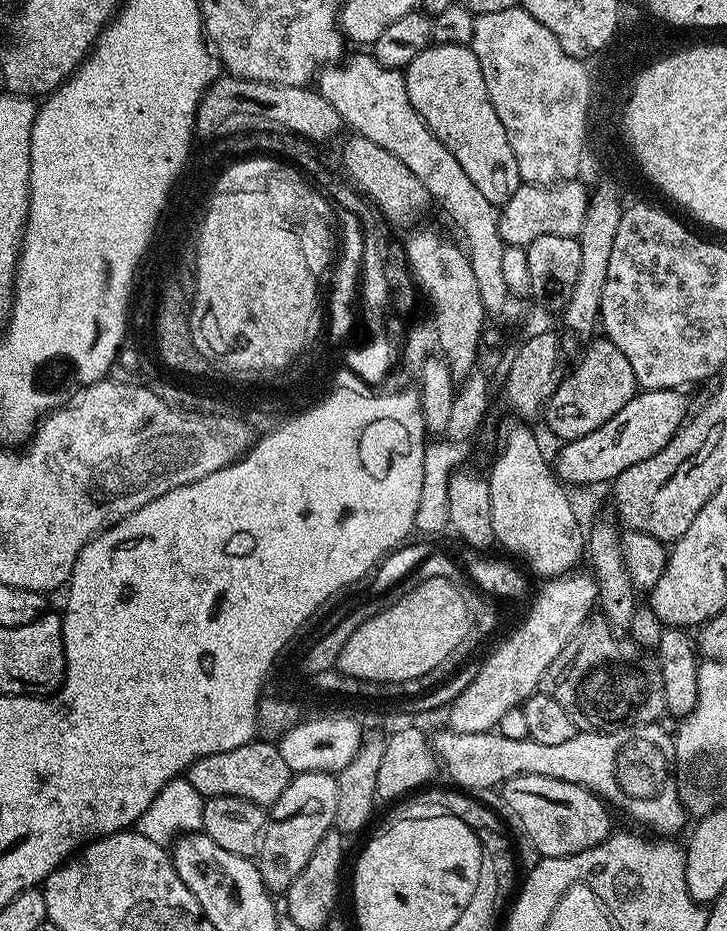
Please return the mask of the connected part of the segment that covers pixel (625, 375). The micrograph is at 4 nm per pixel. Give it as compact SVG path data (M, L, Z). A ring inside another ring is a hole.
M602 336L598 342L592 343L584 352L578 366L572 375L564 377L559 381L556 391L549 399L548 408L554 413L550 416L551 428L564 440L574 440L592 433L594 429L601 428L613 417L618 410L622 410L626 402L633 399L638 390L636 376L633 367L624 354L607 337Z

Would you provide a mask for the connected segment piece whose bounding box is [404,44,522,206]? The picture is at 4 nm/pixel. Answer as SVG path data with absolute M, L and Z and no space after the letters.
M463 44L426 46L408 63L404 81L414 110L418 110L428 129L444 143L446 150L458 158L470 182L474 182L492 204L507 204L522 183L518 158L514 158L510 138L506 138L506 130L502 122L498 122L498 114L490 102L486 82L471 47Z

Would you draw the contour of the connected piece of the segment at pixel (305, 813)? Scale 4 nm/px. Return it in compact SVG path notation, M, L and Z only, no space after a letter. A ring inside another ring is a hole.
M298 772L282 790L282 798L271 805L270 818L265 819L260 847L256 850L254 863L260 872L261 882L269 893L287 893L288 888L306 870L314 846L322 842L326 833L333 831L338 808L338 786L331 772Z

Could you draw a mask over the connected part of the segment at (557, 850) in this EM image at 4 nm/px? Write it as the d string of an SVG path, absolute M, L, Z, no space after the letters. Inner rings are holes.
M519 776L507 781L502 791L509 810L520 819L529 842L540 851L541 857L578 854L613 835L613 813L609 805L581 784L562 782L558 778Z

